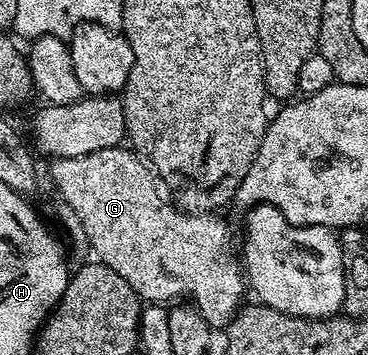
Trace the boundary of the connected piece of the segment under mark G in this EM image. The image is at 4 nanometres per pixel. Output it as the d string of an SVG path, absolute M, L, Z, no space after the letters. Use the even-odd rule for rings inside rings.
M128 147L62 157L53 160L51 165L52 181L60 192L59 196L70 203L74 215L78 215L82 223L83 240L88 241L89 247L100 256L97 257L99 264L110 267L110 271L118 271L118 275L134 287L141 302L172 303L177 299L187 299L213 327L227 326L236 316L245 300L246 277L237 254L236 257L232 254L232 237L228 234L227 223L216 217L220 215L212 211L186 213L169 198L168 202L160 194L161 186L148 162Z

